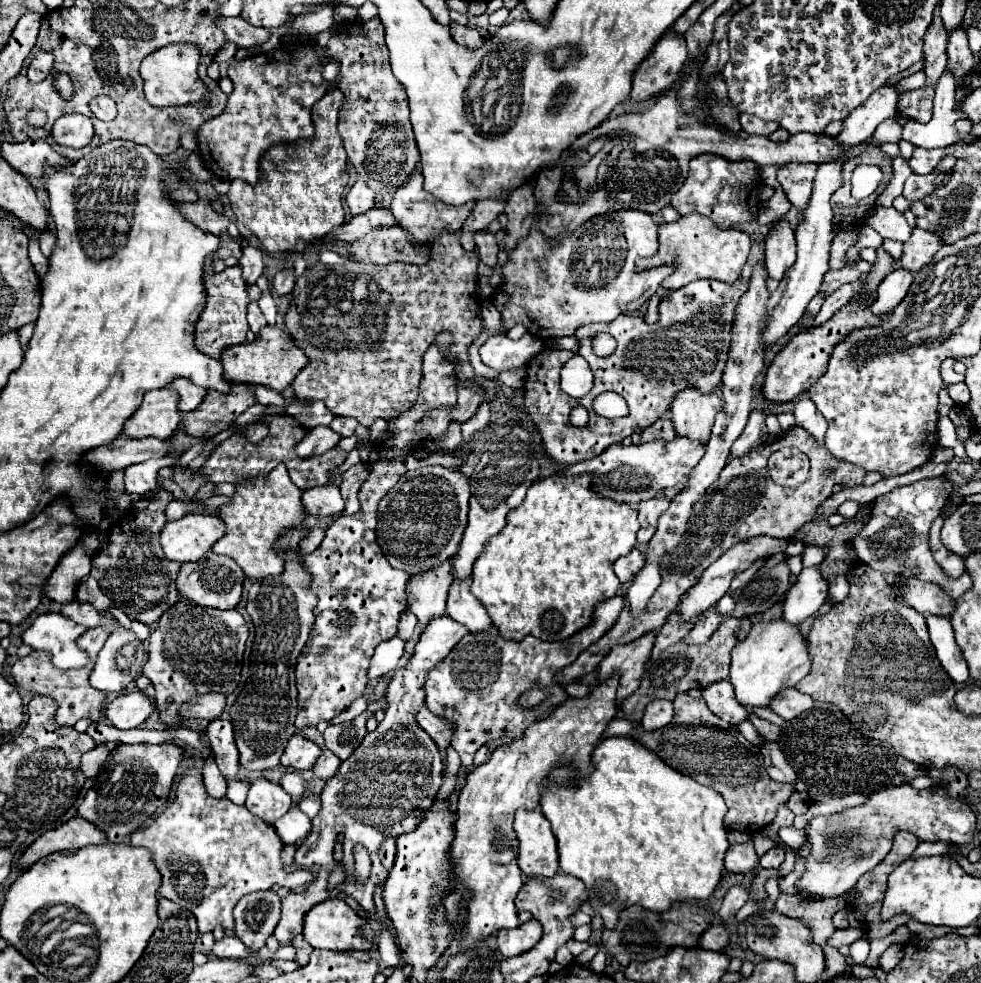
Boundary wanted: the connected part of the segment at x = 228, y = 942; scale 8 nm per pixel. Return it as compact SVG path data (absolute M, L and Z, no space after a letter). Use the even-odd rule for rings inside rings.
M226 934L220 942L216 942L212 954L216 958L230 958L230 960L246 960L252 956L252 952L242 944L242 940L236 934Z

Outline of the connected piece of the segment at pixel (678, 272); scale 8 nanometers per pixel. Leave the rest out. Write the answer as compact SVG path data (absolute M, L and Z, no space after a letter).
M688 214L688 216L682 216L678 222L662 224L658 254L652 260L640 260L640 264L636 266L644 270L650 266L676 262L674 274L670 274L662 284L668 290L678 290L680 286L686 286L688 282L694 282L700 278L732 284L740 278L742 266L748 260L748 252L750 252L750 236L746 232L736 228L720 228L706 216Z

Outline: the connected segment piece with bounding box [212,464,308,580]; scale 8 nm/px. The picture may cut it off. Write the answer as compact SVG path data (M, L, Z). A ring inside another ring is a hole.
M284 464L276 466L268 476L236 486L232 504L220 508L220 518L226 522L226 534L212 546L212 550L230 556L250 578L262 580L266 576L282 574L284 554L276 550L276 542L288 528L304 526L308 514L304 512L300 496L302 490L290 480Z

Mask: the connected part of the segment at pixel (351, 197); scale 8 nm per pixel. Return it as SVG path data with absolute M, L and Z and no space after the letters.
M358 180L350 188L350 192L346 196L346 204L348 204L352 214L362 214L362 212L370 210L376 204L376 194L364 180Z

